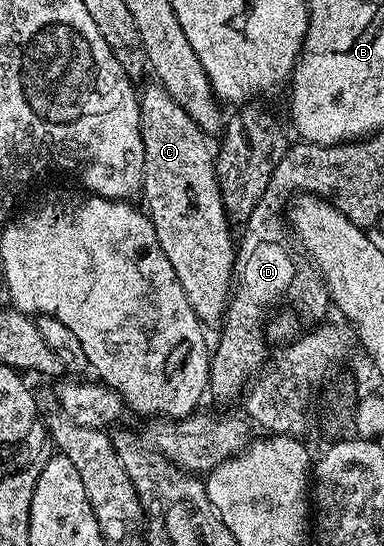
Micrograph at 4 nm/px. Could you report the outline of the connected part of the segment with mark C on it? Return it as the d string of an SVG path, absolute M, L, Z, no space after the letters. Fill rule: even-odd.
M153 84L146 94L142 93L139 98L141 104L141 139L143 140L143 148L145 149L145 171L143 172L143 180L141 181L141 194L145 203L144 209L147 211L149 219L153 221L155 228L155 236L159 240L159 244L163 248L163 252L167 256L167 260L171 260L171 264L175 268L175 276L179 280L179 284L183 288L183 292L187 292L187 300L191 304L191 308L197 314L197 319L202 324L209 322L220 323L225 317L226 305L230 299L230 282L233 276L233 261L235 253L235 234L229 231L230 215L226 211L225 201L221 198L220 184L217 183L216 172L214 170L214 151L209 151L207 135L204 130L198 128L195 120L191 120L191 116L187 116L187 112L175 101L174 98L160 85Z

